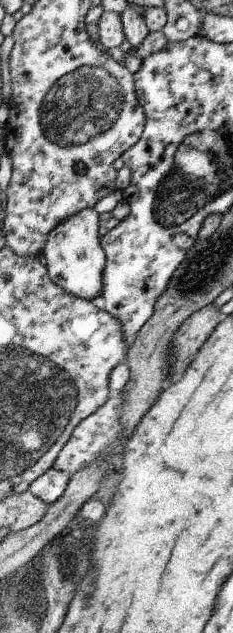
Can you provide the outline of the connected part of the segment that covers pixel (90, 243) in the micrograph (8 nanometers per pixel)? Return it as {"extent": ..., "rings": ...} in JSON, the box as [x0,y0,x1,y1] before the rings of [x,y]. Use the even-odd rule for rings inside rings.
{"extent":[41,208,105,300],"rings":[[[94,208],[81,210],[55,226],[49,240],[41,252],[49,267],[50,277],[63,290],[70,291],[77,298],[93,300],[101,295],[103,290],[103,266],[105,266],[105,251],[99,237],[99,214]]]}

